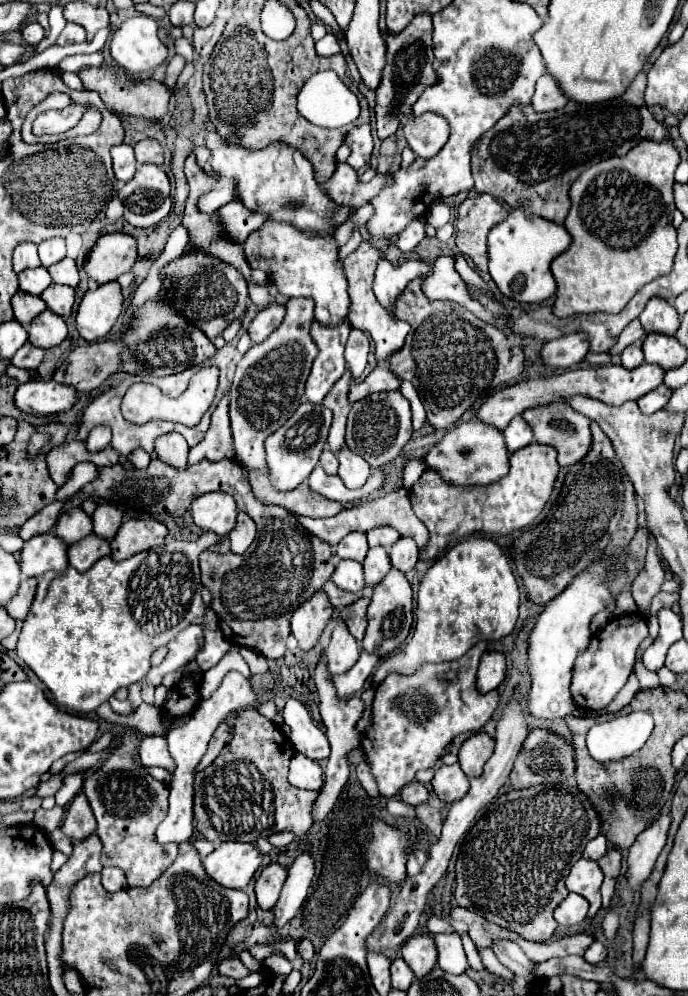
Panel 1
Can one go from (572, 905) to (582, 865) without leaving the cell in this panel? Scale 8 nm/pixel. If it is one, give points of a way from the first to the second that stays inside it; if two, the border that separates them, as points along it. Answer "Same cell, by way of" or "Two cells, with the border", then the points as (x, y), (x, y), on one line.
Two cells, with the border (569, 892), (578, 894), (579, 896), (585, 897), (588, 900), (588, 919)

